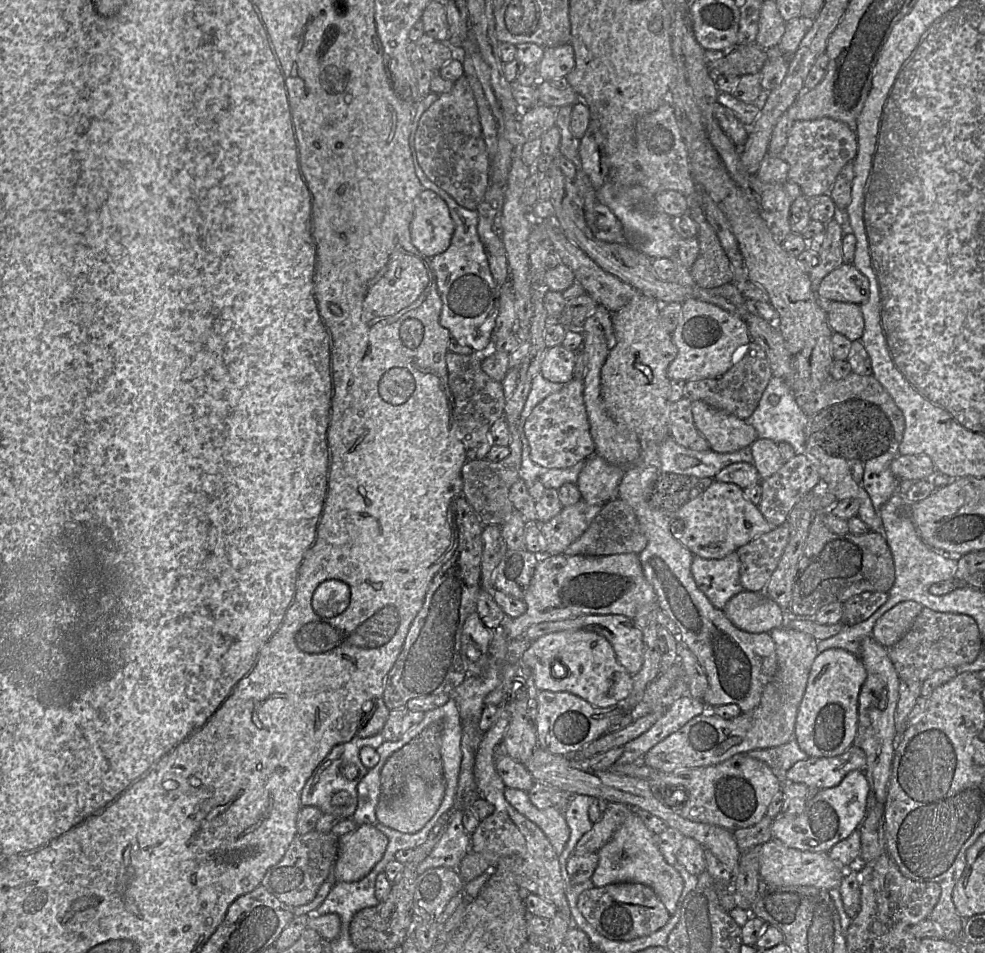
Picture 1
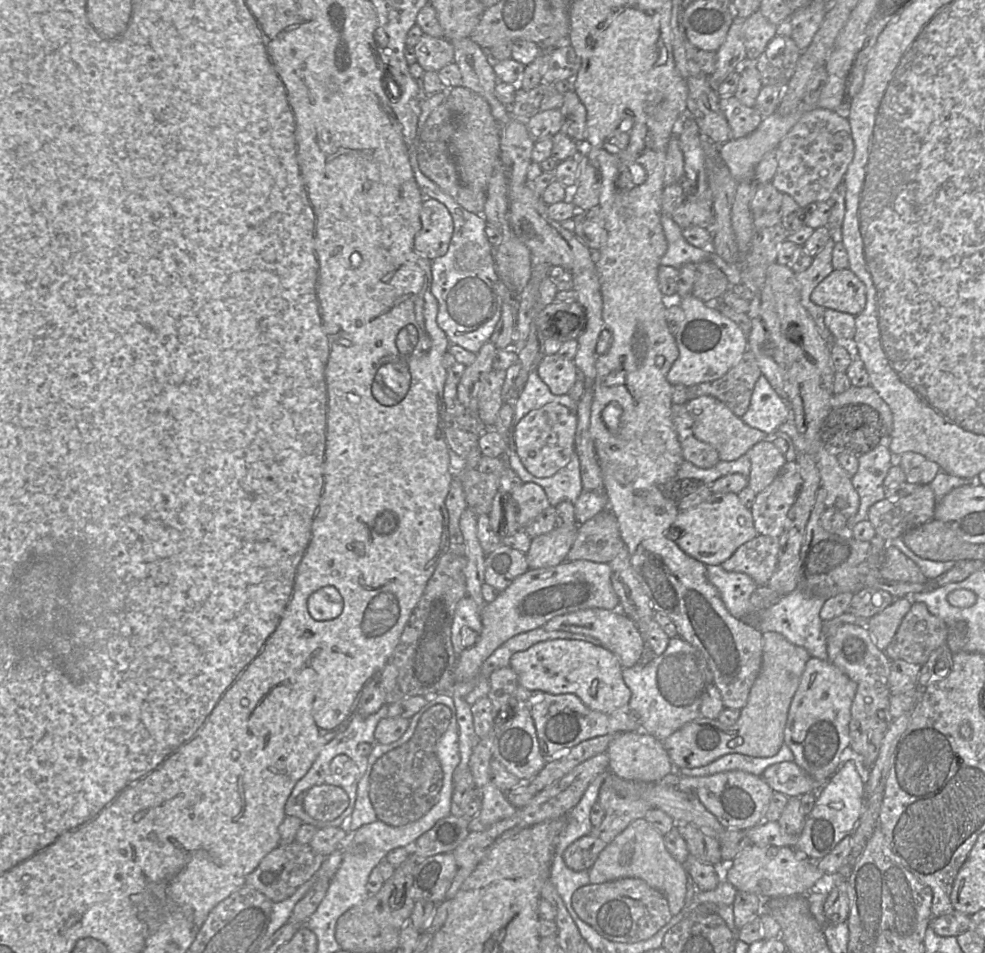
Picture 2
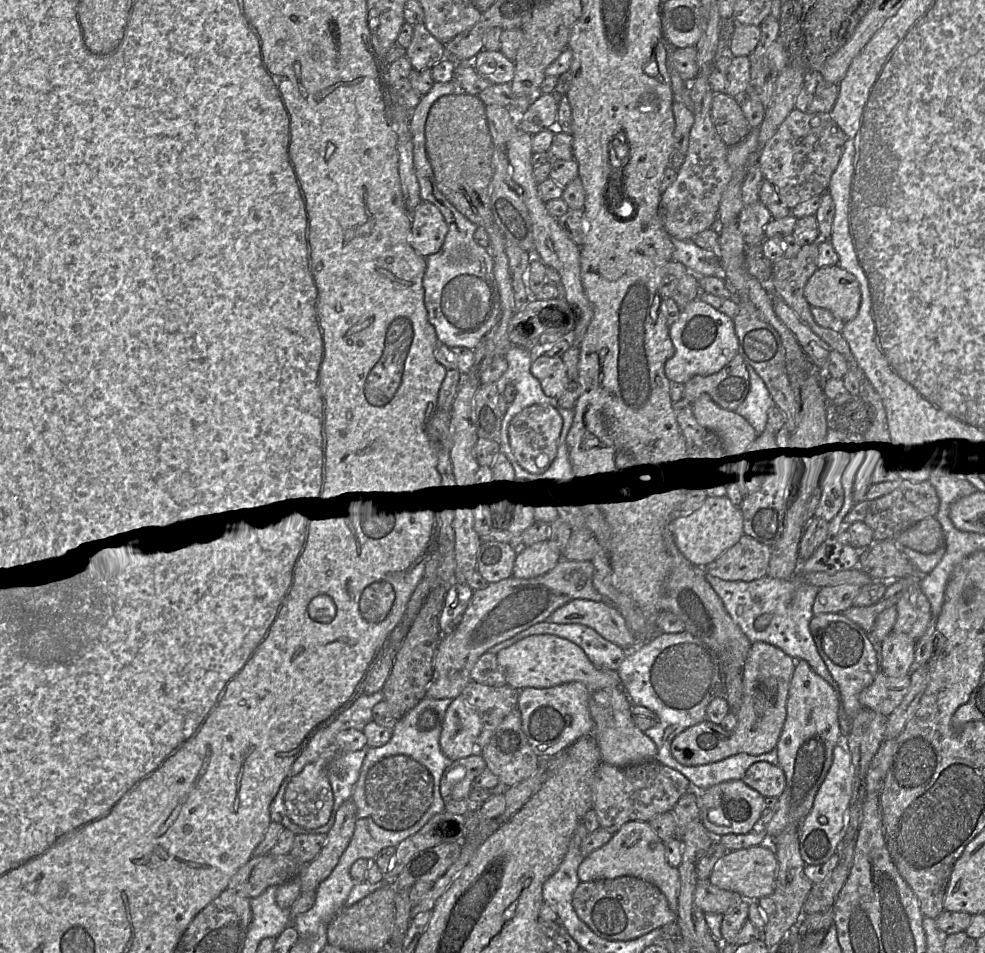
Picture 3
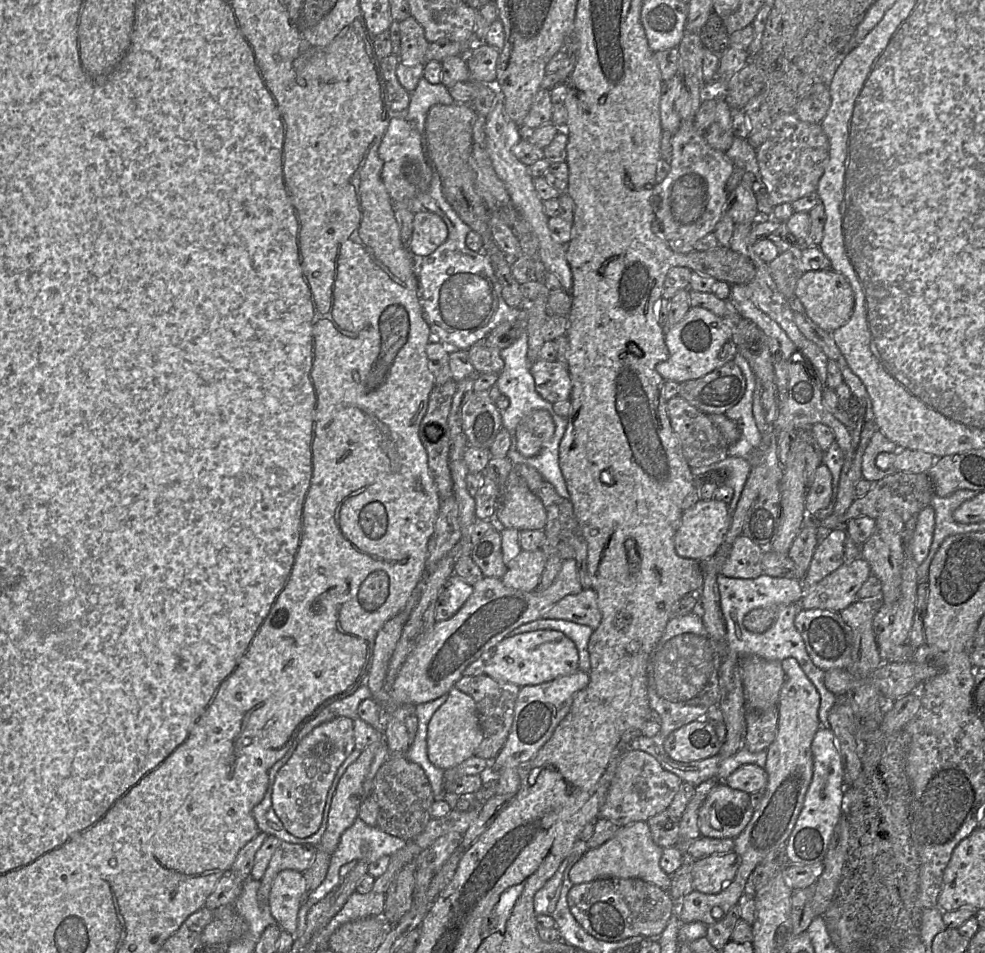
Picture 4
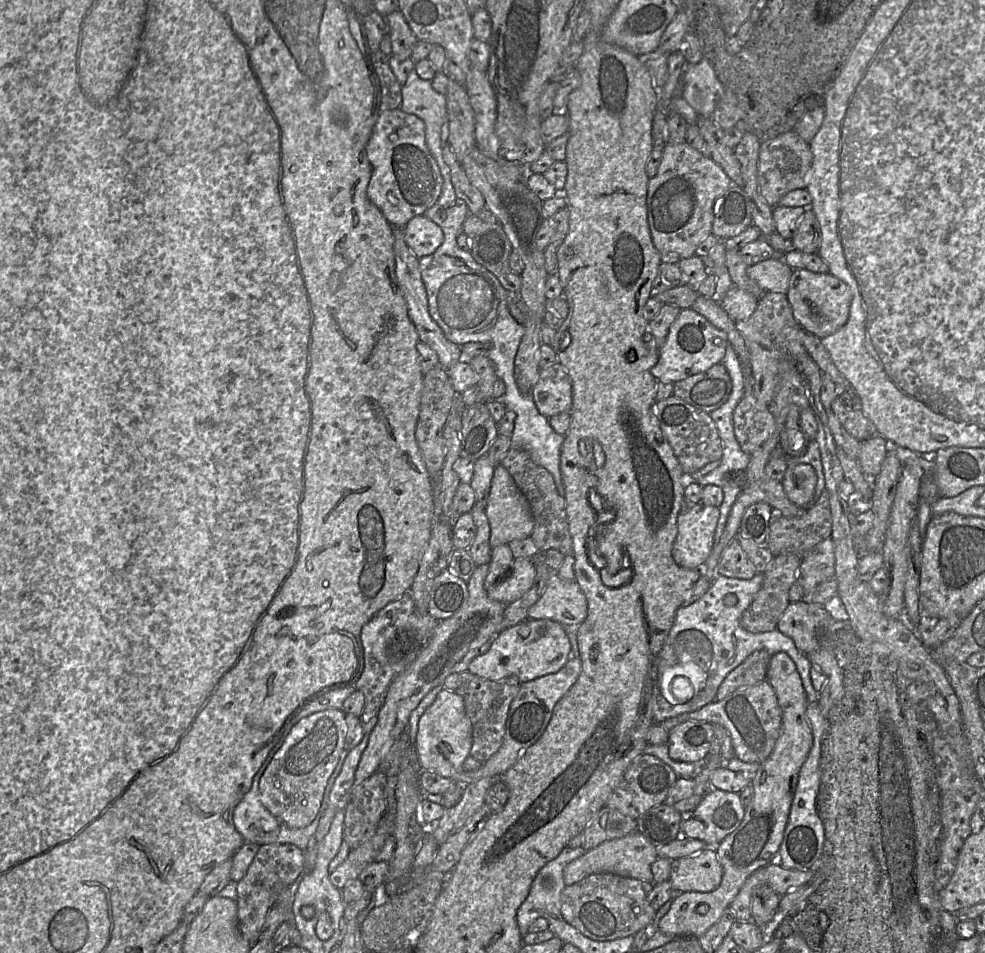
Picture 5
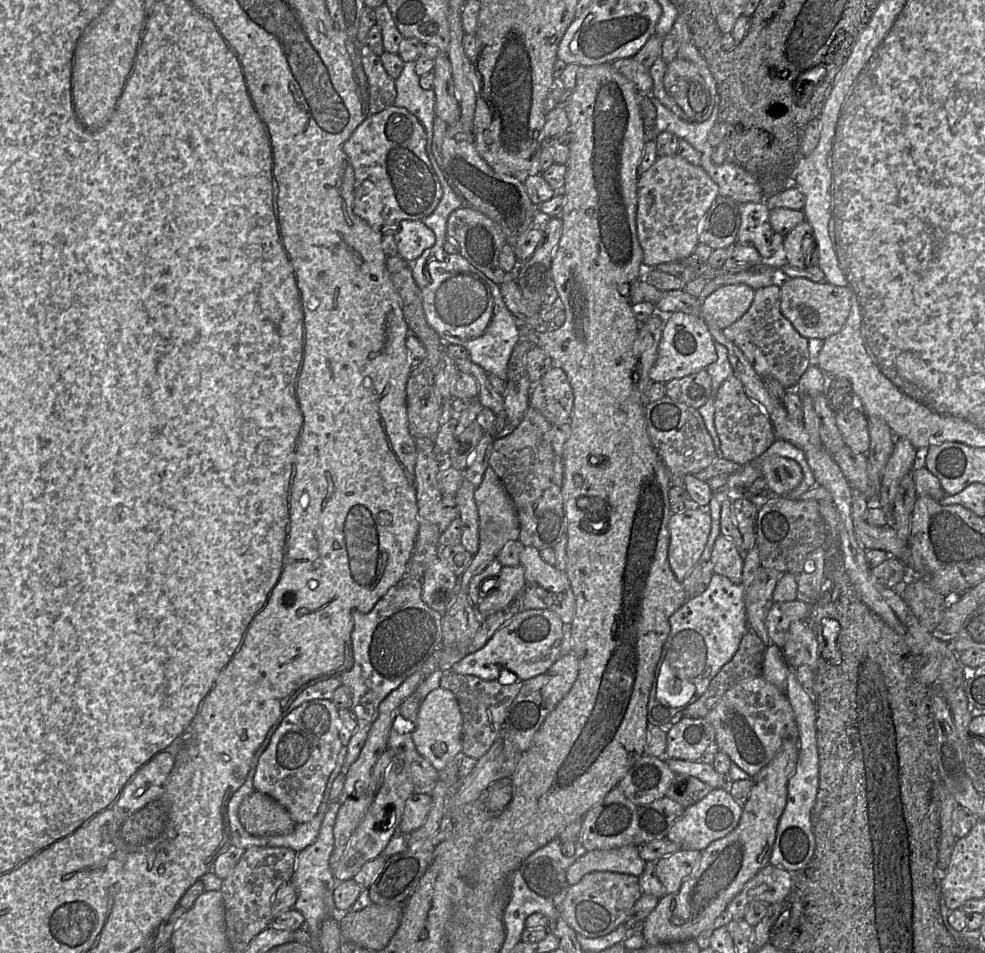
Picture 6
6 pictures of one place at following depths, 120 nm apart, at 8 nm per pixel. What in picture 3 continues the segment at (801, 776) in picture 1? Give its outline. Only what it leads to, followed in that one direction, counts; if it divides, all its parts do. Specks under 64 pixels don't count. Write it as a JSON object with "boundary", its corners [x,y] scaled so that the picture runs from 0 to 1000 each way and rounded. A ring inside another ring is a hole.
{"boundary":[[[778,799],[764,801],[753,818],[776,836],[790,836],[797,827],[797,812],[794,806]]]}

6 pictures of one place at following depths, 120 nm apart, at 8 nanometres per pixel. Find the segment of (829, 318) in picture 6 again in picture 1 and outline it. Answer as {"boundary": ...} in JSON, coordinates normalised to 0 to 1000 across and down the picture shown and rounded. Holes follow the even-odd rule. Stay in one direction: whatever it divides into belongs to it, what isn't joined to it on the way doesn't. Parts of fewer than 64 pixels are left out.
{"boundary":[[[855,277],[835,294],[830,308],[844,317],[876,320],[883,311],[883,298],[866,277]]]}

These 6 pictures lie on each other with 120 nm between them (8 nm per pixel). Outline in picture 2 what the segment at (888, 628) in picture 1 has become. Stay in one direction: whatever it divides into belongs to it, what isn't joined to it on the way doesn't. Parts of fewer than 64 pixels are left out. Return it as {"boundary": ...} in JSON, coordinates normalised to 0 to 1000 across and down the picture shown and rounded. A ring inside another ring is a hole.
{"boundary":[[[911,627],[882,650],[880,660],[893,682],[897,683],[902,679],[926,633],[924,627]]]}

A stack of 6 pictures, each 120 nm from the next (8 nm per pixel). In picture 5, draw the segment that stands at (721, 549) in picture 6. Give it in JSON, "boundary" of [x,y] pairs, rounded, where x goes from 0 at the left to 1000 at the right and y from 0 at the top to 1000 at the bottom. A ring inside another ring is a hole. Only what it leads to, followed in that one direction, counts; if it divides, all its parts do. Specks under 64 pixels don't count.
{"boundary":[[[743,567],[732,581],[728,597],[729,603],[760,609],[769,599],[759,588],[749,567]]]}

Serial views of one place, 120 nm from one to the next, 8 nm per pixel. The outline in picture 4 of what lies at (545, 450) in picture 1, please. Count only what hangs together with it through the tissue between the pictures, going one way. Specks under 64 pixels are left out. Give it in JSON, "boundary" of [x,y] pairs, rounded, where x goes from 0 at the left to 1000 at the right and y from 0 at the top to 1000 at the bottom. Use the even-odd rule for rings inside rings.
{"boundary":[[[540,430],[524,447],[524,470],[532,480],[547,476],[552,466],[559,461],[563,445],[554,430]]]}

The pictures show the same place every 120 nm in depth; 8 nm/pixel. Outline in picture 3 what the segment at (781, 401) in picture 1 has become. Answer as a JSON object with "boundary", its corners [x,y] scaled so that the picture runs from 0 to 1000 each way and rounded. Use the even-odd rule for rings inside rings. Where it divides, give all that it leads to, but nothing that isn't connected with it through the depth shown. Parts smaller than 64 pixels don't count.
{"boundary":[[[757,381],[760,391],[761,407],[756,420],[746,432],[753,437],[772,455],[779,445],[779,432],[787,426],[774,397]]]}

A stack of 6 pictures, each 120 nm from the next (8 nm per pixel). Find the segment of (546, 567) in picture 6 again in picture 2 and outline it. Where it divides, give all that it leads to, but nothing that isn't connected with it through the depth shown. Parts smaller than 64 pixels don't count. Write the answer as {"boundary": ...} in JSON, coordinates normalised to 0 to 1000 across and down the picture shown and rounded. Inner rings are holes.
{"boundary":[[[599,638],[564,646],[551,657],[555,662],[575,662],[605,669],[610,678],[623,685],[632,701],[642,700],[652,694],[654,673],[645,653],[629,640]]]}

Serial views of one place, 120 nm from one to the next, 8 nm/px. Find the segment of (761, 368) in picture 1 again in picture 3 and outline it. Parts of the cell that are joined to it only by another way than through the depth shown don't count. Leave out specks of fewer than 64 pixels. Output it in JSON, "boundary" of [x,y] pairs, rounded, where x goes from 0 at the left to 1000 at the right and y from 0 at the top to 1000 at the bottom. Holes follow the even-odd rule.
{"boundary":[[[748,371],[731,389],[719,395],[705,395],[694,402],[693,419],[699,423],[705,422],[712,413],[719,413],[722,419],[732,428],[746,431],[756,420],[761,407],[760,391],[757,380],[752,373]]]}

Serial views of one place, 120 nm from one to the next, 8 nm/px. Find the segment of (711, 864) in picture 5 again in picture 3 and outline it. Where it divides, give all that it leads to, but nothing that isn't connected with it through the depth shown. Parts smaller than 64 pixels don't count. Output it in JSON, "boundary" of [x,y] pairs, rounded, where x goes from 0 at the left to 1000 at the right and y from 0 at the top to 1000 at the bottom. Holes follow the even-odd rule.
{"boundary":[[[783,886],[738,893],[725,908],[719,922],[729,932],[749,937],[757,944],[769,945],[785,937],[790,911],[789,898]]]}

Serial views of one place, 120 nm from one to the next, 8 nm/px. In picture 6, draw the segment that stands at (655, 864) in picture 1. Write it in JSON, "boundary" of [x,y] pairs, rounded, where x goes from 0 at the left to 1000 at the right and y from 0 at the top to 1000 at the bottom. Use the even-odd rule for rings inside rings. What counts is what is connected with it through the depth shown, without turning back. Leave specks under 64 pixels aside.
{"boundary":[[[637,887],[619,892],[595,893],[575,913],[578,930],[586,928],[601,915],[618,914],[649,920],[656,905],[649,898],[649,889]]]}

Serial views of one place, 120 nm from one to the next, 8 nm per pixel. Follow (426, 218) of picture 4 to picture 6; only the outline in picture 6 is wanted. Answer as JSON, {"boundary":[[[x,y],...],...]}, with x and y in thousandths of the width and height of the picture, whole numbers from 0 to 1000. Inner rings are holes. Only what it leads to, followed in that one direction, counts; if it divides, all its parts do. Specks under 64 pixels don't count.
{"boundary":[[[408,231],[398,248],[403,267],[412,275],[422,273],[442,256],[441,243],[428,231]]]}

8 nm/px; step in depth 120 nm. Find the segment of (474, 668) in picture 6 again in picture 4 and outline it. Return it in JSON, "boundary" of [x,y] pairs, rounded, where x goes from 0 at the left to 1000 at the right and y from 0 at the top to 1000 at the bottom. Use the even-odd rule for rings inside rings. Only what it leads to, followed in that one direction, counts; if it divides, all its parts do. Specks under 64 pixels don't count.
{"boundary":[[[544,661],[516,666],[502,680],[502,686],[492,699],[491,707],[508,716],[527,721],[546,719],[588,703],[588,687],[583,674],[564,661]]]}

